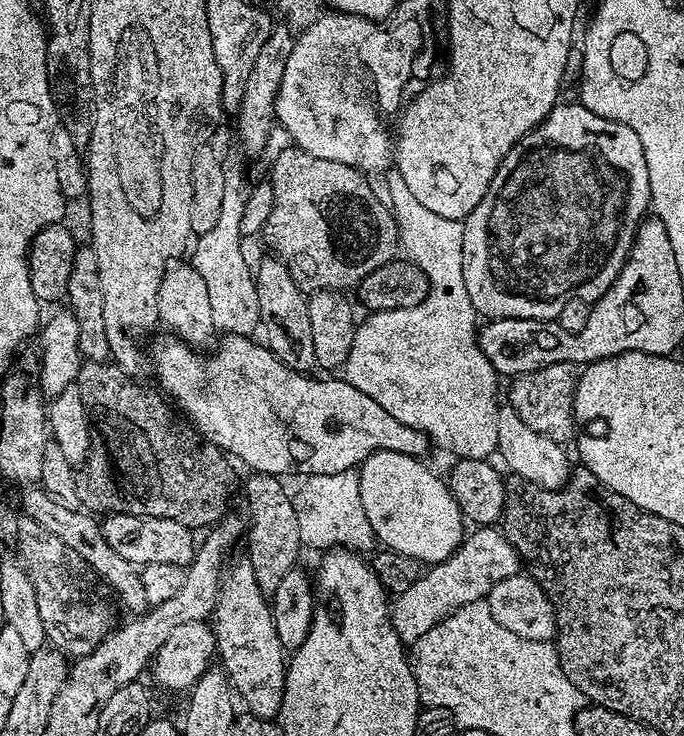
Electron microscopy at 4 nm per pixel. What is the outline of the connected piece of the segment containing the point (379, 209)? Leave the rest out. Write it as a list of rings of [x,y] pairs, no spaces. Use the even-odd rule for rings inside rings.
[[[295,146],[287,147],[277,154],[272,164],[273,209],[262,233],[263,239],[268,239],[269,246],[276,251],[273,253],[286,265],[305,294],[355,289],[366,274],[374,274],[378,266],[397,255],[400,235],[392,209],[374,198],[361,169],[346,166],[346,162],[330,162],[330,158],[314,158],[314,154],[306,154]]]

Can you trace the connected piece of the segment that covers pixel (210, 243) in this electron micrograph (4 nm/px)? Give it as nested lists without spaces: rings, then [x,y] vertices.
[[[225,163],[224,173],[226,194],[222,196],[222,214],[218,214],[218,222],[214,224],[213,229],[206,230],[206,234],[202,234],[195,241],[190,252],[190,262],[202,276],[202,282],[206,282],[206,290],[210,293],[210,314],[217,329],[224,334],[251,337],[252,331],[257,331],[260,311],[254,268],[253,265],[248,265],[248,260],[244,257],[239,232],[239,223],[244,203],[248,200],[249,189],[244,186],[244,172],[238,165]]]

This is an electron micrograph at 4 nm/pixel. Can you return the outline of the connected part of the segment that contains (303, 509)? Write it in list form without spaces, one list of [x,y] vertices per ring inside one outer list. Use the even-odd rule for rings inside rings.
[[[355,471],[339,472],[329,476],[309,476],[292,496],[292,505],[298,514],[298,530],[303,543],[328,544],[332,550],[351,550],[364,554],[374,544],[370,518],[362,510],[360,477]]]

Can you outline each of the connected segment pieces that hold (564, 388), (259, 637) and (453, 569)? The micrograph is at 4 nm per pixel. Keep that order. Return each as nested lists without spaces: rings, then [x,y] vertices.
[[[555,364],[554,366],[542,366],[542,370],[530,370],[526,374],[515,377],[512,384],[507,385],[507,403],[530,426],[530,430],[538,430],[538,434],[546,434],[554,442],[562,445],[569,443],[572,435],[577,435],[576,411],[574,410],[574,394],[576,393],[576,382],[578,372],[573,365]]]
[[[244,558],[234,564],[220,581],[220,597],[216,599],[216,608],[210,617],[212,632],[216,635],[216,650],[219,659],[224,659],[222,667],[235,695],[239,699],[241,696],[248,707],[245,709],[263,720],[276,720],[284,697],[286,650],[282,642],[278,642],[269,597],[258,590],[254,570]]]
[[[480,526],[469,531],[460,547],[441,564],[431,565],[410,586],[410,590],[402,590],[402,594],[394,597],[390,604],[394,634],[406,646],[416,643],[426,630],[435,624],[441,624],[451,612],[464,608],[470,602],[485,599],[506,578],[517,575],[521,571],[522,561],[503,531],[496,526]]]

